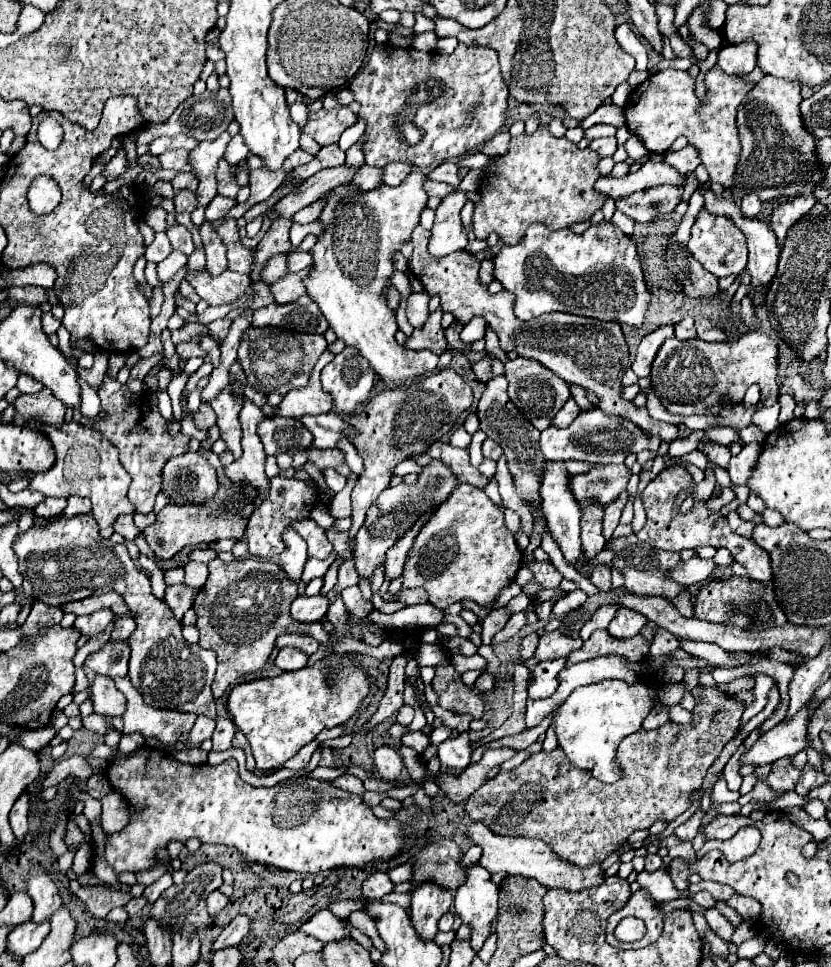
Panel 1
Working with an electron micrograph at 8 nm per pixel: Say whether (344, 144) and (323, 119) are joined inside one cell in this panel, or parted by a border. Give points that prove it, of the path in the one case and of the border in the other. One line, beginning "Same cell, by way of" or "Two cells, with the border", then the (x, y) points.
Two cells, with the border (338, 143), (341, 134), (347, 128), (350, 128), (351, 126), (356, 124), (359, 118)

